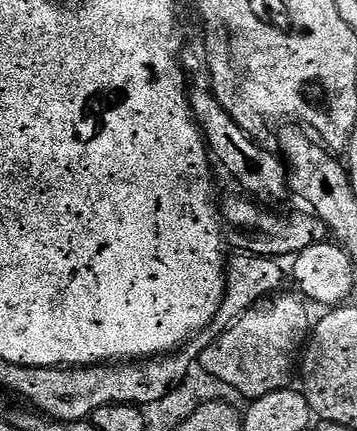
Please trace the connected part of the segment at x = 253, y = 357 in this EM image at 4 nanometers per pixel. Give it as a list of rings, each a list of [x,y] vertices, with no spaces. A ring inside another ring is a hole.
[[[277,293],[247,309],[229,329],[213,338],[199,357],[204,370],[234,387],[246,401],[258,400],[289,384],[292,365],[312,327],[307,304],[295,294]]]

